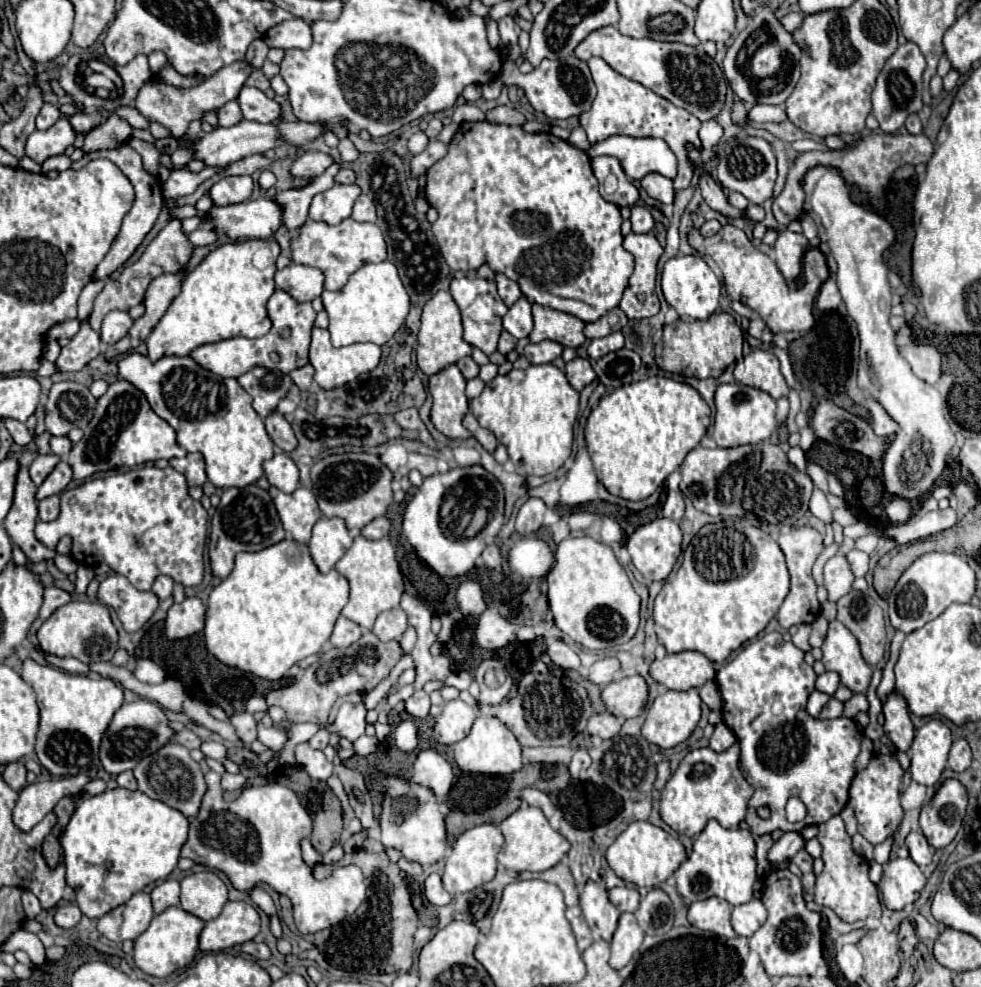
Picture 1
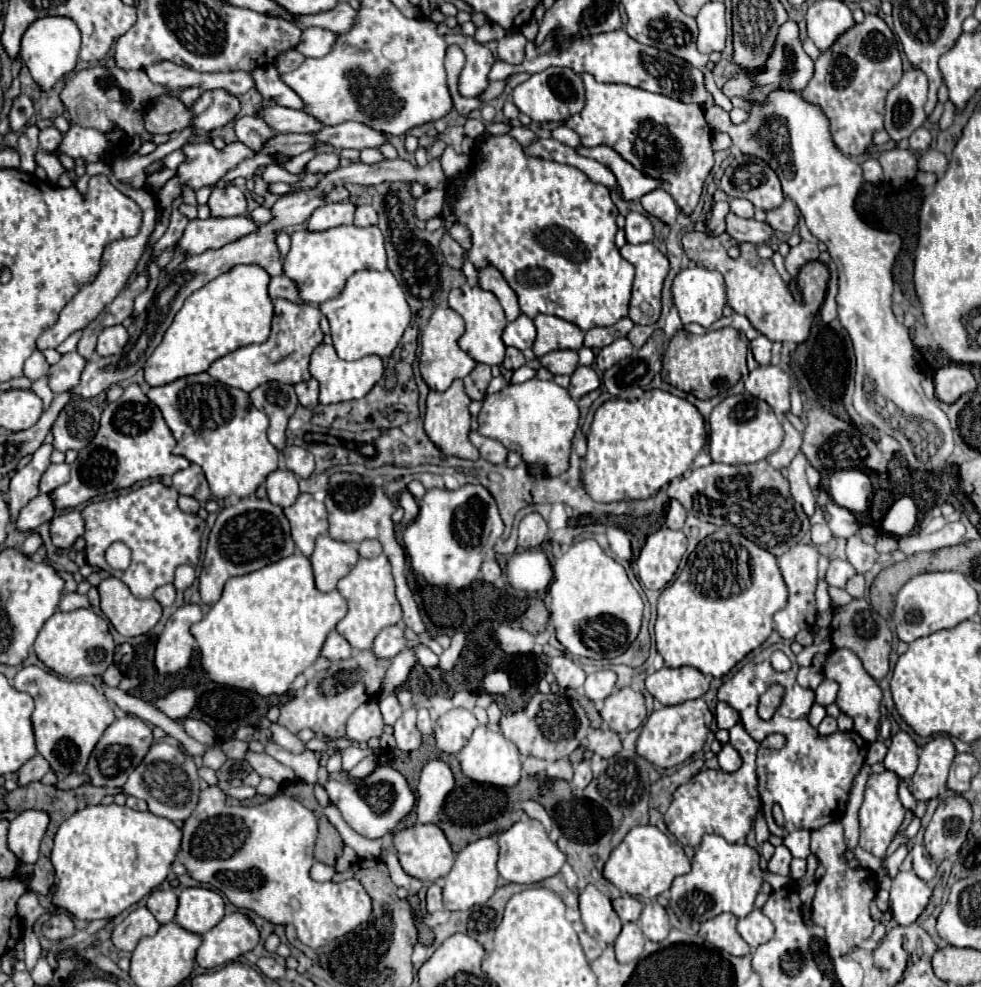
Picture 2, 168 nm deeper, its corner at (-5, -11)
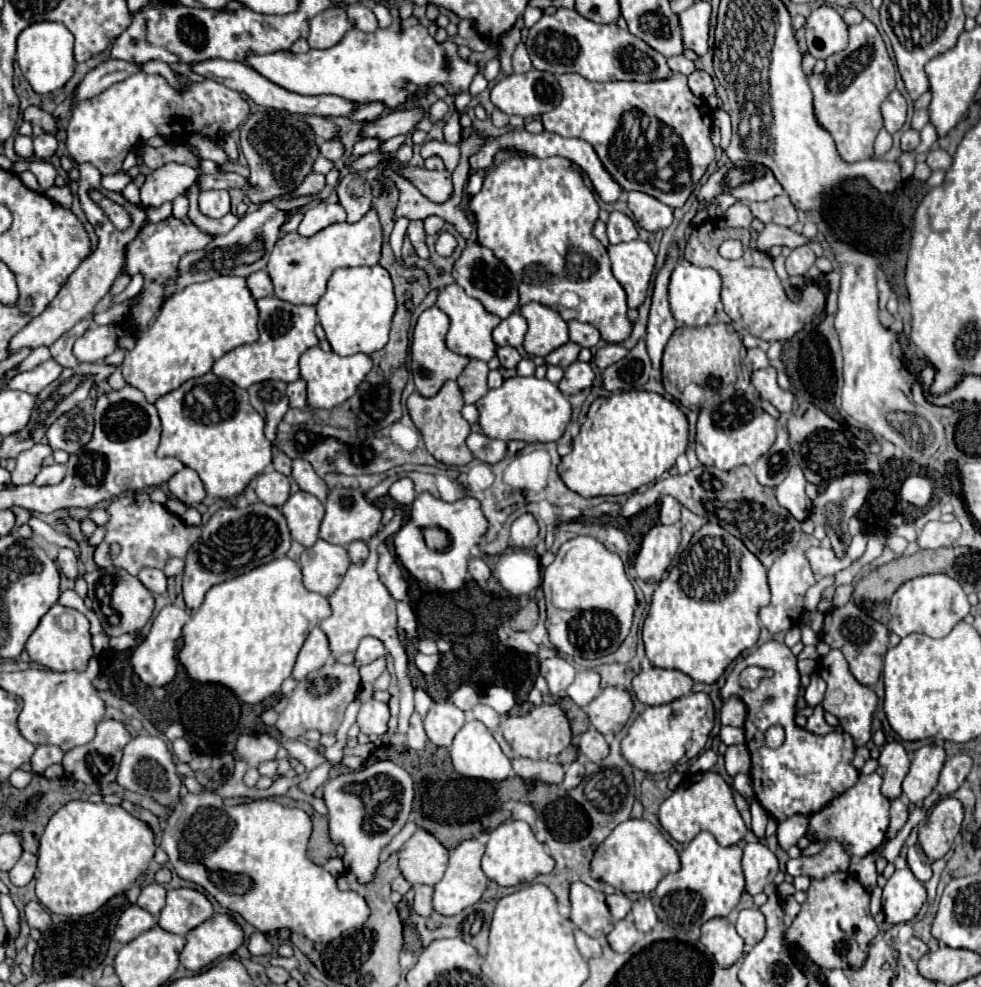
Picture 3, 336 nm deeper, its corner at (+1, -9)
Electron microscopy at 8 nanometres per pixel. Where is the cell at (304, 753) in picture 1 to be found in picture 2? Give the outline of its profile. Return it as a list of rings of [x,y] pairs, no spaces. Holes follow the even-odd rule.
[[[387,765],[377,767],[371,775],[367,775],[365,779],[359,779],[359,781],[329,779],[325,783],[325,789],[327,789],[329,797],[333,799],[333,803],[339,807],[343,819],[357,833],[361,833],[367,839],[377,839],[387,833],[393,833],[395,825],[411,811],[411,807],[415,803],[415,797],[411,793],[405,777]]]

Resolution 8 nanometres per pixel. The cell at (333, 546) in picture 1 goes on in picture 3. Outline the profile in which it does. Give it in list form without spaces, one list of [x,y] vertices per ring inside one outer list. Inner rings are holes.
[[[317,539],[313,547],[301,553],[299,565],[303,573],[303,585],[309,591],[329,597],[339,587],[351,561],[345,547]]]

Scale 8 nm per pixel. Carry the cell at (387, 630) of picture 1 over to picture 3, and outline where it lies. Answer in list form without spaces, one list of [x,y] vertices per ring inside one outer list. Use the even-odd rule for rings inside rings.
[[[365,637],[365,639],[359,643],[357,651],[355,651],[355,661],[353,661],[353,665],[355,665],[355,667],[369,665],[371,661],[375,661],[375,659],[379,659],[379,657],[383,657],[383,655],[387,655],[385,645],[383,645],[379,639]]]

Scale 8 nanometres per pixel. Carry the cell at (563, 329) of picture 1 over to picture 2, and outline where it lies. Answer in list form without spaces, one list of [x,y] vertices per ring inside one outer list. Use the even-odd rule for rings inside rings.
[[[537,315],[533,321],[537,327],[537,339],[533,343],[537,357],[555,349],[579,351],[583,347],[585,335],[577,325],[553,315]]]

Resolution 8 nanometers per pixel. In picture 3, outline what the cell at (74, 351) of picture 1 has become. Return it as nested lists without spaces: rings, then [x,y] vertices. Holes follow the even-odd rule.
[[[49,359],[31,371],[23,371],[23,373],[17,373],[15,377],[11,377],[7,381],[7,389],[17,389],[17,391],[37,395],[49,383],[53,383],[61,375],[61,371],[63,371],[63,367],[57,367],[57,363],[53,363],[53,359]]]

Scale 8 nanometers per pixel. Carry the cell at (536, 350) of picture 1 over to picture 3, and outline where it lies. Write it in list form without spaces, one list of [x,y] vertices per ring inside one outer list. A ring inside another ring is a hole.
[[[569,341],[569,343],[561,345],[559,349],[555,349],[553,353],[549,353],[545,359],[547,359],[549,365],[559,365],[559,367],[565,369],[565,367],[569,367],[571,363],[577,361],[579,351],[581,351],[581,347],[579,347],[577,343],[573,343],[573,341]]]

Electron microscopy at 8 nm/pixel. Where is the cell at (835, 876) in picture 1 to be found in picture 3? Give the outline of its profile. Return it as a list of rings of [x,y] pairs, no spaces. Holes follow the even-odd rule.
[[[833,873],[821,881],[811,881],[807,901],[787,927],[785,941],[797,943],[821,969],[859,969],[867,959],[867,945],[877,935],[877,925],[869,913],[869,895],[851,873]]]

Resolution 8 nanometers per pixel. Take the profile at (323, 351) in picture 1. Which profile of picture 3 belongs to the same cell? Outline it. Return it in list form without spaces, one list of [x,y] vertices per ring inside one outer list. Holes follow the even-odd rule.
[[[321,347],[307,349],[299,359],[301,379],[307,383],[307,405],[315,409],[333,409],[341,405],[345,399],[349,399],[349,395],[353,395],[353,391],[357,391],[357,385],[371,371],[371,365],[369,355],[357,353],[341,357],[333,351],[323,351]]]

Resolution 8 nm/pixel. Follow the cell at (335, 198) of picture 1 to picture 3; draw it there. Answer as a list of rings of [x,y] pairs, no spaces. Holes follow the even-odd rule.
[[[319,201],[305,209],[305,217],[299,223],[297,233],[303,237],[313,237],[321,229],[325,229],[333,223],[343,223],[343,221],[345,221],[345,209],[339,203]]]

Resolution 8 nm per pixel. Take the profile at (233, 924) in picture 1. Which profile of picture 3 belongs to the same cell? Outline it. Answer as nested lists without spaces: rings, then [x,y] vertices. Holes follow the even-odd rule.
[[[213,915],[185,935],[179,961],[189,971],[211,965],[221,955],[231,955],[243,943],[243,929],[227,915]]]

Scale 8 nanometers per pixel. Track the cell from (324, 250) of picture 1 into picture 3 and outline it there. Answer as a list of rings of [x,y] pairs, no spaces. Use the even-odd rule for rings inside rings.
[[[369,209],[367,215],[357,223],[335,223],[321,229],[313,237],[301,237],[299,233],[291,231],[281,237],[269,257],[265,267],[267,275],[273,281],[275,297],[289,301],[289,303],[305,303],[315,305],[321,295],[325,293],[325,285],[329,275],[339,267],[359,267],[359,265],[377,265],[381,257],[381,223],[375,209]]]

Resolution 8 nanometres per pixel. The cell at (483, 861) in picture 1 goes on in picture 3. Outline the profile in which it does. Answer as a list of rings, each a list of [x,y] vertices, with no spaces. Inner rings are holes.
[[[469,839],[463,841],[461,845],[457,845],[455,849],[449,851],[449,865],[447,871],[443,875],[443,879],[435,885],[435,893],[433,893],[433,909],[439,915],[451,917],[461,913],[465,907],[477,903],[477,899],[481,899],[485,887],[487,887],[487,877],[481,871],[481,855],[485,853],[485,845],[479,843],[477,839]]]

